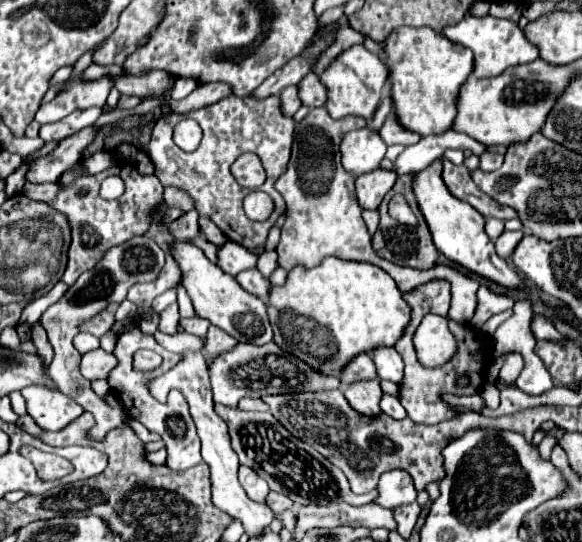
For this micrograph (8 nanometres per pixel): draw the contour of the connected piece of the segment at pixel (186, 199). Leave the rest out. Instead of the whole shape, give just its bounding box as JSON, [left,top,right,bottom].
[164,187,194,212]

